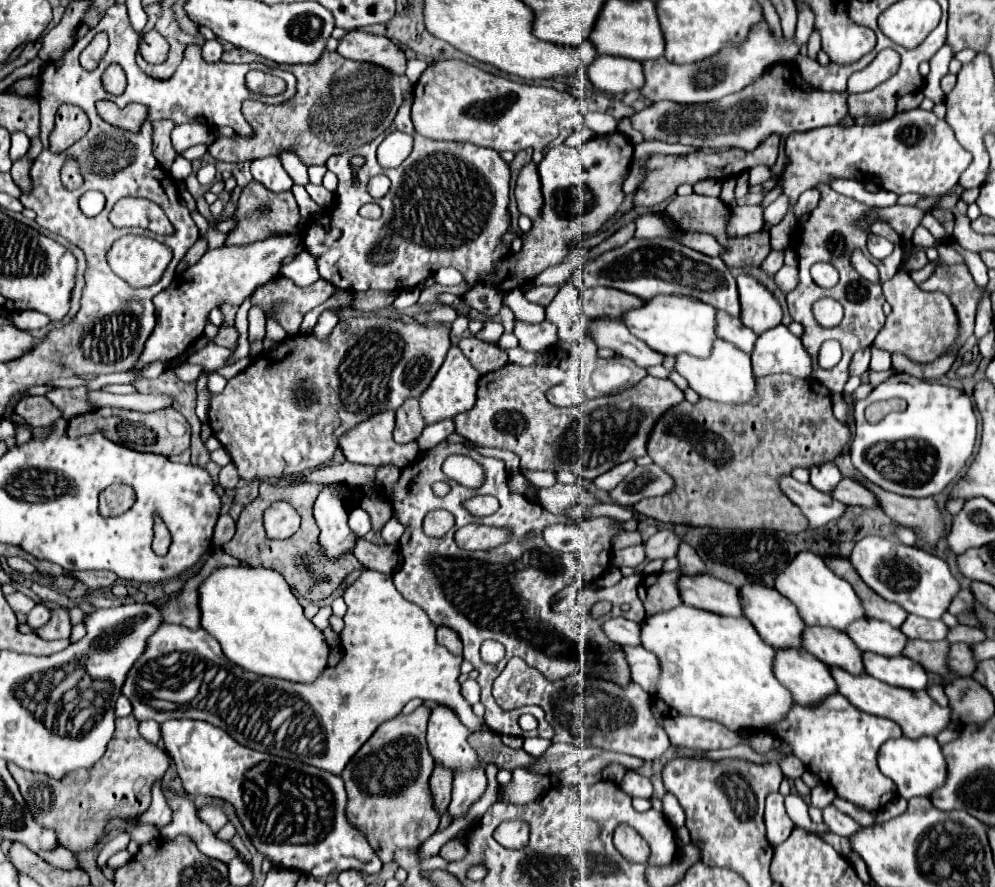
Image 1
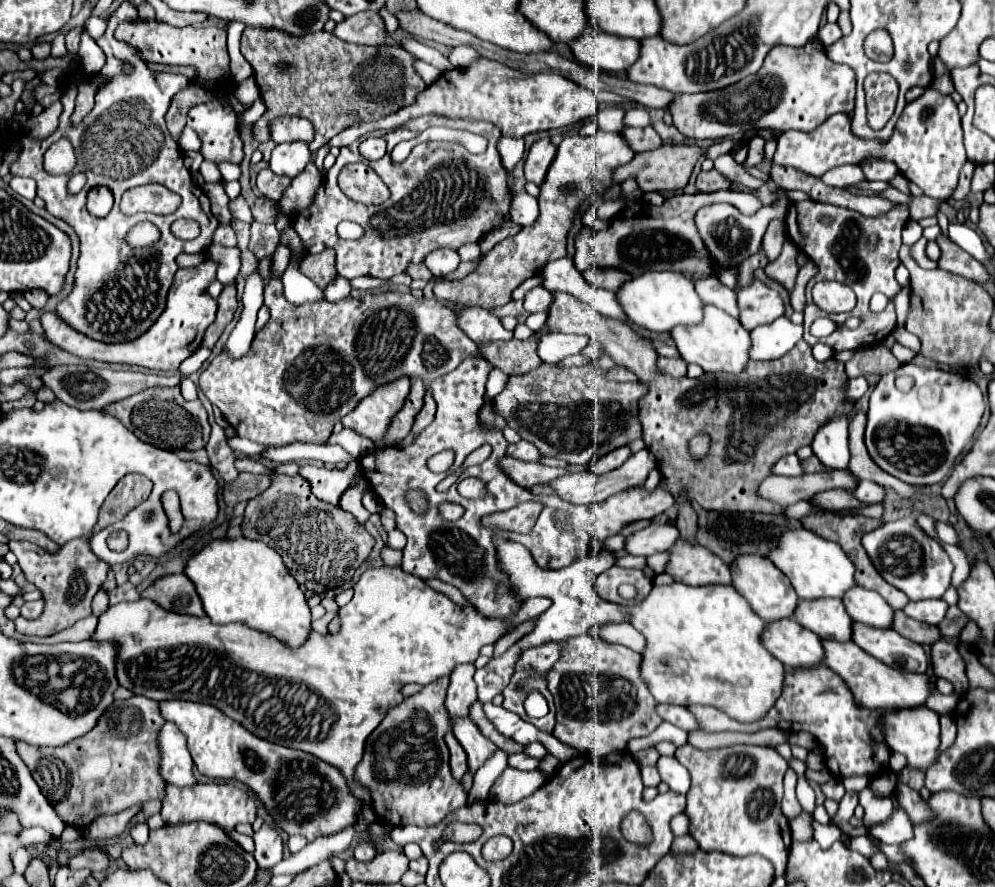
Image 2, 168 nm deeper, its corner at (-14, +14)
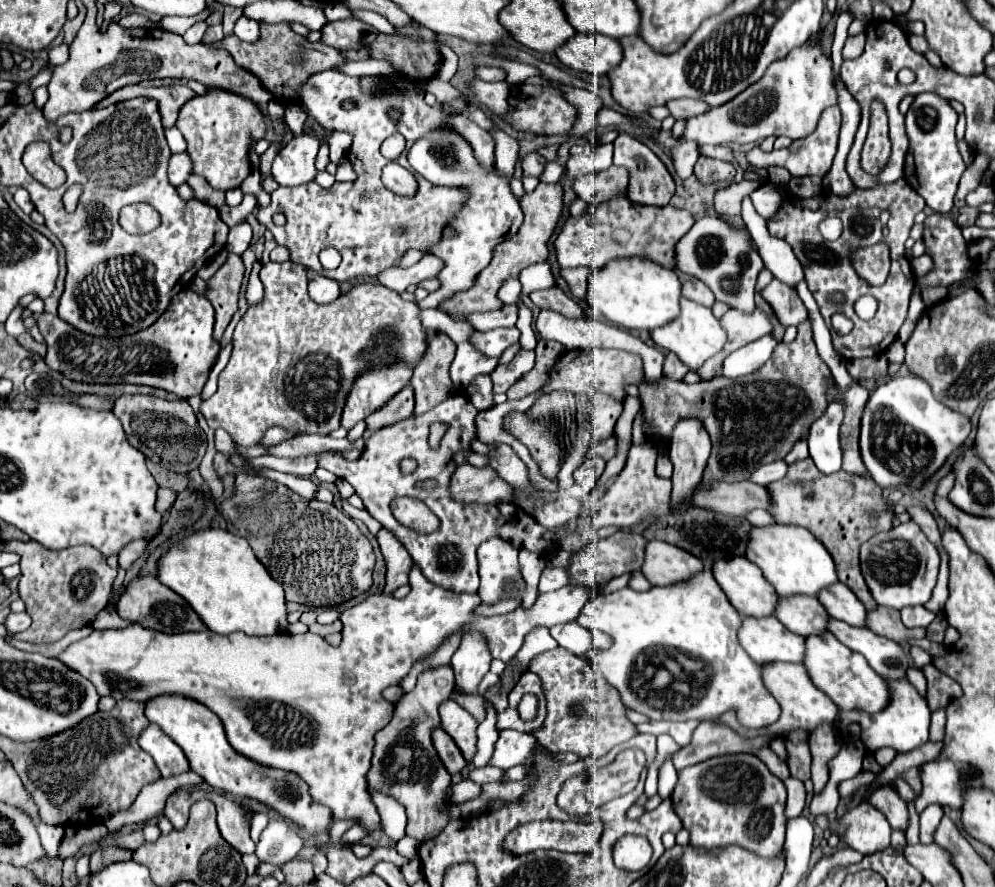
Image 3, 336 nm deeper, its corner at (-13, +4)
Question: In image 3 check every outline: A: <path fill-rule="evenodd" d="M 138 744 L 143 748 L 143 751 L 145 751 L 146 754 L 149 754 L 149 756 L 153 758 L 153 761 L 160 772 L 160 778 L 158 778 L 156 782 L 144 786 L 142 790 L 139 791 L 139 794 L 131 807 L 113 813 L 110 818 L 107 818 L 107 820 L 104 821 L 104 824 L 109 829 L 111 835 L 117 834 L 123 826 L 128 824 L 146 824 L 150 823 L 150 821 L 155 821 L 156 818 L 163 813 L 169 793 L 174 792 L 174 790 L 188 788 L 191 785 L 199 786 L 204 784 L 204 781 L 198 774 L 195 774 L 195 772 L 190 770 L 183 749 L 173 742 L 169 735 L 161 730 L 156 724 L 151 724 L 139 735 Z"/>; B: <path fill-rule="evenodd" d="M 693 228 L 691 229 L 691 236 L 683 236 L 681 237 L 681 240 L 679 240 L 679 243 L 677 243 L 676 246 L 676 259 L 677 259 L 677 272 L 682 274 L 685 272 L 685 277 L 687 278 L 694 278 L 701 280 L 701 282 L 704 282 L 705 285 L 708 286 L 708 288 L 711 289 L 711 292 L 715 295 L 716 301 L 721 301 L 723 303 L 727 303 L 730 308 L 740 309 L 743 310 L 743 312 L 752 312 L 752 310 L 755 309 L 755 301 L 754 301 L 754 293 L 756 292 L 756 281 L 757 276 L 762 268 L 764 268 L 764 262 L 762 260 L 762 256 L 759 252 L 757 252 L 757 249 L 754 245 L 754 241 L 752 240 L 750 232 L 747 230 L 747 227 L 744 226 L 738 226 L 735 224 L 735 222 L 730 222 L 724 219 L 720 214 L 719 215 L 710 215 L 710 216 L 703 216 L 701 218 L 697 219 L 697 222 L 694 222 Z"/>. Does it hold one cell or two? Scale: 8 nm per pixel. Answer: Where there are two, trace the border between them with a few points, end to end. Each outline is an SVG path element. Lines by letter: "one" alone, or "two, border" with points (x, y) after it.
A: two, border (189, 768), (187, 771), (171, 777), (160, 777)
B: one

